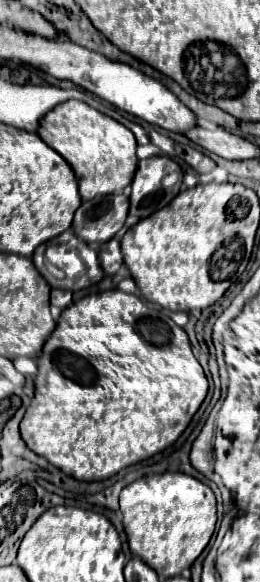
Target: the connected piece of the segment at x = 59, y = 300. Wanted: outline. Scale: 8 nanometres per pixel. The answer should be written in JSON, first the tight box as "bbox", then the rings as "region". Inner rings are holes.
{"bbox":[50,288,72,308],"region":[[[54,288],[54,290],[52,290],[52,296],[50,296],[50,302],[52,302],[54,306],[58,306],[58,308],[66,308],[66,306],[72,302],[72,292]]]}

